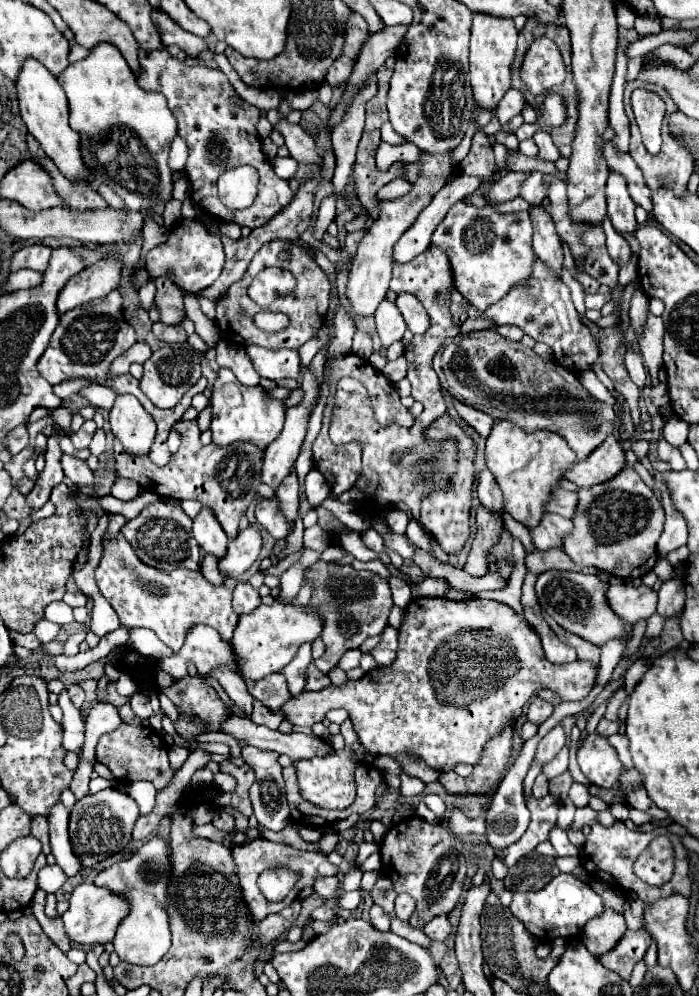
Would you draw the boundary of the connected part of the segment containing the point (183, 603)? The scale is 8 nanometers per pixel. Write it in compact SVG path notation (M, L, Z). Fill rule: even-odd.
M119 534L113 542L107 542L103 548L101 564L95 572L97 586L107 602L115 608L121 624L129 628L149 628L159 640L177 652L183 646L183 634L195 624L213 626L225 640L231 640L239 616L233 612L231 596L233 592L225 586L213 586L207 582L201 572L191 572L185 568L165 574L157 568L143 564L129 542Z

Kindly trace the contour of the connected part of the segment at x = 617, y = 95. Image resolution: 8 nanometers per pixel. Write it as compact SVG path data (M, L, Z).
M621 38L617 48L617 62L615 62L615 76L609 96L609 124L617 132L617 138L613 138L613 144L617 144L619 150L629 150L629 120L623 110L623 88L625 88L625 76L627 76L627 48L631 46L629 40Z

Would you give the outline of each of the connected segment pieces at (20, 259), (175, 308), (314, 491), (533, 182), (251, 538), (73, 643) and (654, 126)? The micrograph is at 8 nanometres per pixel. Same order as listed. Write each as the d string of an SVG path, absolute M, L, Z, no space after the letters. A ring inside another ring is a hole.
M25 244L21 250L17 250L17 254L11 260L11 272L21 270L21 268L33 268L37 272L43 272L49 264L49 256L51 256L51 248L43 246L43 244Z
M155 278L157 284L157 294L155 294L155 302L161 310L161 320L167 326L181 326L183 320L187 318L185 314L185 306L183 306L183 294L181 290L173 284L171 278Z
M315 468L307 474L305 486L307 486L307 490L305 490L305 492L307 492L307 500L309 500L309 504L311 504L313 508L319 508L321 502L323 502L323 500L329 496L329 492L331 492L327 480L325 480L323 474L317 472Z
M533 172L521 186L521 198L525 198L531 204L541 204L547 198L545 180L541 172Z
M257 526L241 530L239 536L229 542L227 556L219 562L219 572L231 578L245 574L251 568L251 564L257 560L261 546L263 546L263 536Z
M83 630L83 632L77 632L77 634L69 636L69 640L65 642L65 654L75 654L75 652L77 652L77 648L79 648L79 644L81 644L81 642L85 642L85 636L87 636L87 630Z
M635 90L631 96L631 106L639 130L643 134L643 144L651 144L647 148L651 154L659 154L661 148L661 122L665 116L663 100L647 90Z

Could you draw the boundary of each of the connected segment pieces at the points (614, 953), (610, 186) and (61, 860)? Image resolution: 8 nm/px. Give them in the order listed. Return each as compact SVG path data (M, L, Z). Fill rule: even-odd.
M627 930L625 936L611 952L607 952L605 956L599 956L599 962L609 970L617 972L623 980L629 980L633 966L639 960L643 960L649 944L651 944L651 936L645 930L639 930L639 932Z
M609 170L607 178L607 212L611 216L613 228L619 234L635 232L637 220L635 220L635 202L627 190L627 180L615 172Z
M59 802L53 806L49 816L49 836L51 836L51 852L57 860L57 866L65 872L67 878L75 876L83 866L79 858L73 854L71 842L69 842L69 810Z

